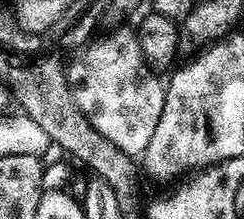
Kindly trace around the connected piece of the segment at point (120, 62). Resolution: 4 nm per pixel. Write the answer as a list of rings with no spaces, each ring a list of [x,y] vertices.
[[[134,27],[115,28],[108,36],[94,39],[87,47],[65,68],[73,102],[77,102],[81,114],[89,118],[97,134],[105,134],[113,146],[133,158],[142,157],[149,146],[149,138],[153,138],[153,130],[157,130],[157,118],[161,118],[164,81],[145,62]]]

